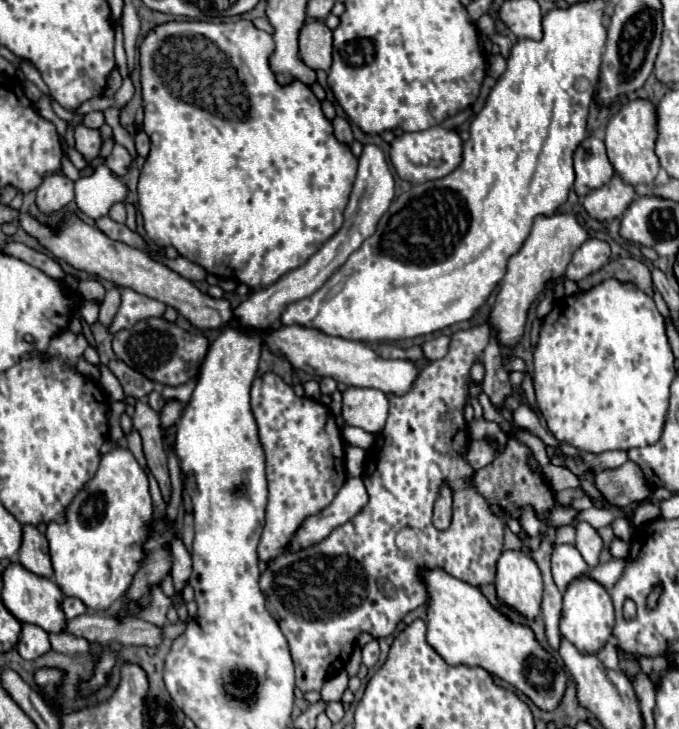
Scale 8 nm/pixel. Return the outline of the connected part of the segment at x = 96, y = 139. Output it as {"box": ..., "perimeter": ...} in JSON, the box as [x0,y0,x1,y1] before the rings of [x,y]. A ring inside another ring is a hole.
{"box":[76,124,102,160],"perimeter":[[[80,124],[76,128],[76,150],[86,158],[86,160],[94,160],[102,148],[102,134],[96,128],[88,128],[84,124]]]}

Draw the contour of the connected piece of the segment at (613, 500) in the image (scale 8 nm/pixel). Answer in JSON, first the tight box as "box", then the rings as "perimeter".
{"box":[596,460,650,508],"perimeter":[[[628,460],[620,468],[598,472],[596,488],[606,496],[610,504],[622,508],[650,496],[650,486],[646,480],[642,482],[642,472],[632,460]]]}

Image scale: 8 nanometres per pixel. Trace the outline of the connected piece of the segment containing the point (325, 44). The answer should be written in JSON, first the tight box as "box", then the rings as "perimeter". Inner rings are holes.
{"box":[300,22,332,70],"perimeter":[[[308,22],[300,32],[300,58],[312,70],[326,70],[332,66],[332,30],[324,22]]]}

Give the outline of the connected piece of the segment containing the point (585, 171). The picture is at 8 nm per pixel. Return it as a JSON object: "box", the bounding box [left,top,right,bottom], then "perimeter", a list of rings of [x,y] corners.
{"box":[574,134,614,198],"perimeter":[[[594,134],[582,140],[582,144],[576,148],[574,172],[576,172],[574,190],[580,198],[604,186],[614,176],[614,168],[606,156],[606,146]]]}

